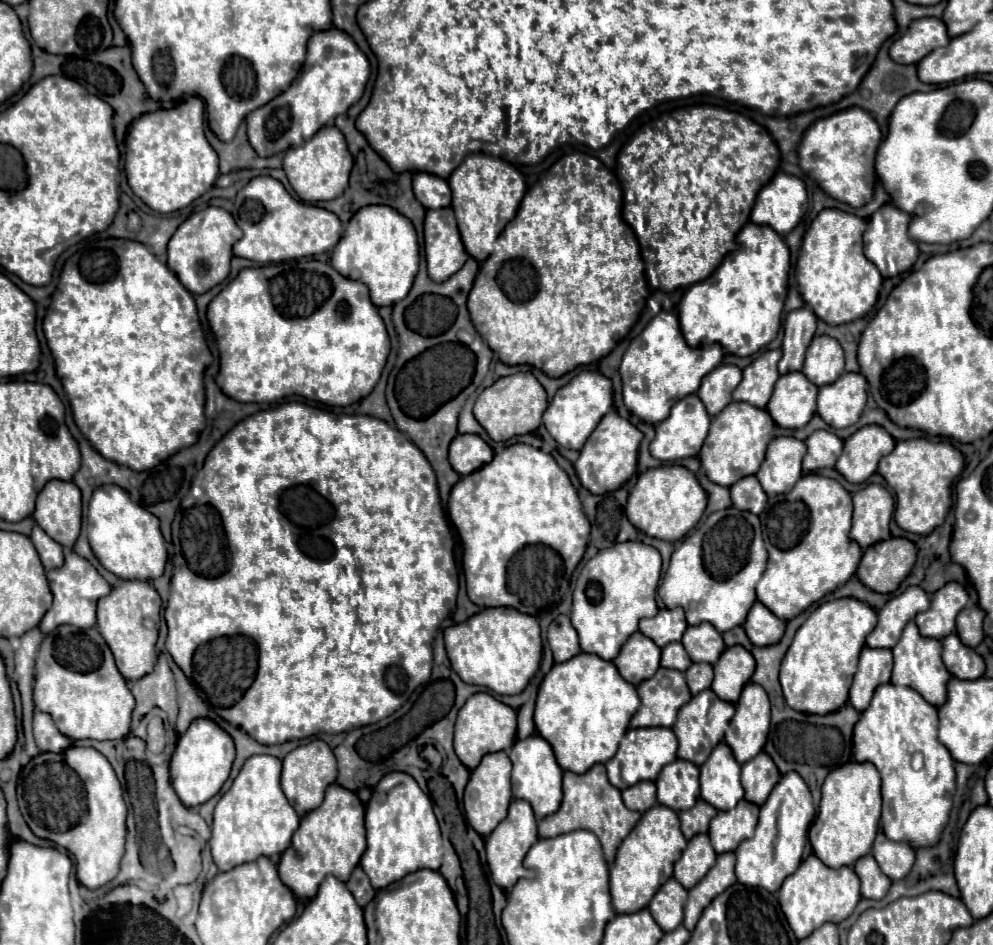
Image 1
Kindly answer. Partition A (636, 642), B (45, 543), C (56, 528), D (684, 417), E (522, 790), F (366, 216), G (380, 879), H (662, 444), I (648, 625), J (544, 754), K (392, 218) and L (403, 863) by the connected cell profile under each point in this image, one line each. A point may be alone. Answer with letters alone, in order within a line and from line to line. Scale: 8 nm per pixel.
A
B
C
D H
E J
F K
G L
I

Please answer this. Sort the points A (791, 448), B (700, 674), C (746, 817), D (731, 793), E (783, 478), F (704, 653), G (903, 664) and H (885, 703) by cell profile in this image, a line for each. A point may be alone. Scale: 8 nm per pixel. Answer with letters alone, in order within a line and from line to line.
A E
B
C
D
F
G
H

